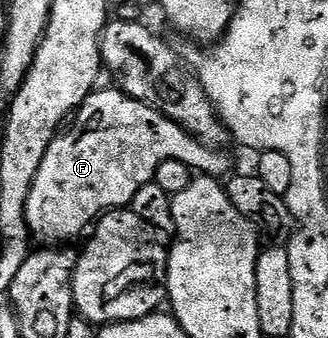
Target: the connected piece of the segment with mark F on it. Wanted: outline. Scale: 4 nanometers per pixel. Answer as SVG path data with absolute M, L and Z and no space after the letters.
M104 88L96 89L83 101L83 105L79 107L77 113L74 115L73 121L70 123L70 126L72 125L71 131L69 131L69 126L66 132L60 133L55 137L53 144L49 144L49 152L45 152L45 160L41 160L41 168L37 168L37 180L33 180L33 188L29 192L29 200L27 201L27 226L38 241L39 238L43 241L40 243L70 243L67 242L70 238L77 237L83 229L86 231L104 212L130 207L133 196L137 196L137 188L141 188L145 184L152 182L157 168L161 168L161 164L165 164L165 160L181 160L181 164L185 164L191 171L198 172L200 175L216 180L226 179L228 175L232 173L231 158L226 154L228 152L226 149L206 146L201 140L194 138L188 130L181 128L173 120L169 120L160 110L154 110L153 107L146 106L144 102L139 102L136 98L130 98L128 94L124 94L123 91L118 88L110 88L111 90L103 89Z

